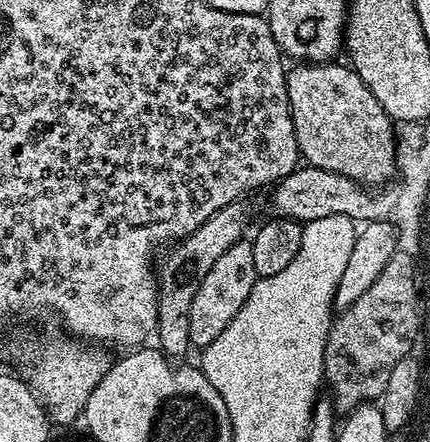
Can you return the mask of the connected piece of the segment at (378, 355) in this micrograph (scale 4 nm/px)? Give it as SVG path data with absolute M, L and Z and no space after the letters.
M395 252L388 266L380 270L380 278L376 278L376 282L372 282L368 291L356 298L352 306L341 309L331 323L324 350L322 374L325 387L330 387L328 396L335 413L349 414L361 404L368 404L382 397L388 386L388 378L392 374L392 366L396 366L396 362L400 362L405 356L411 355L410 336L414 336L414 284L410 284L410 260Z

